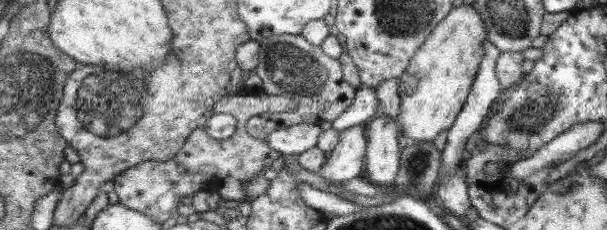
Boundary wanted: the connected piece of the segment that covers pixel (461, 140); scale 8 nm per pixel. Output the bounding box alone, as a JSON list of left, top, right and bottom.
[437,38,501,181]

